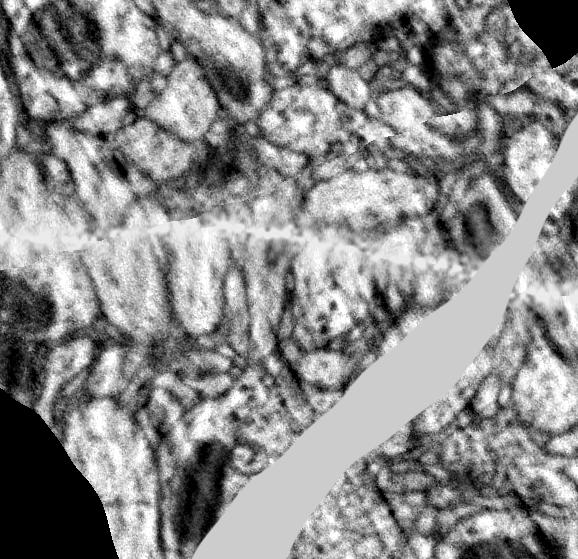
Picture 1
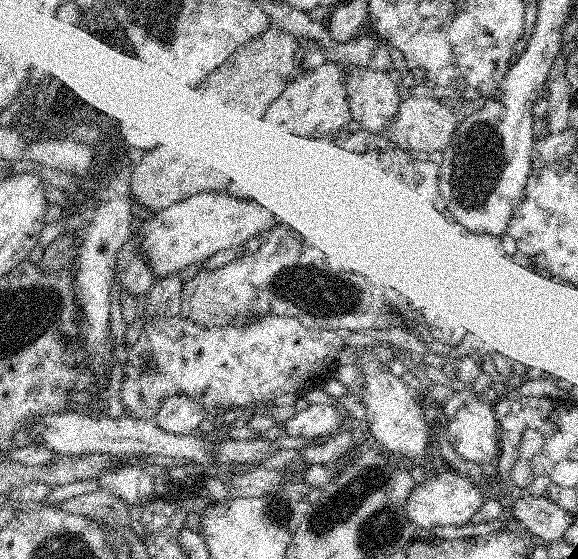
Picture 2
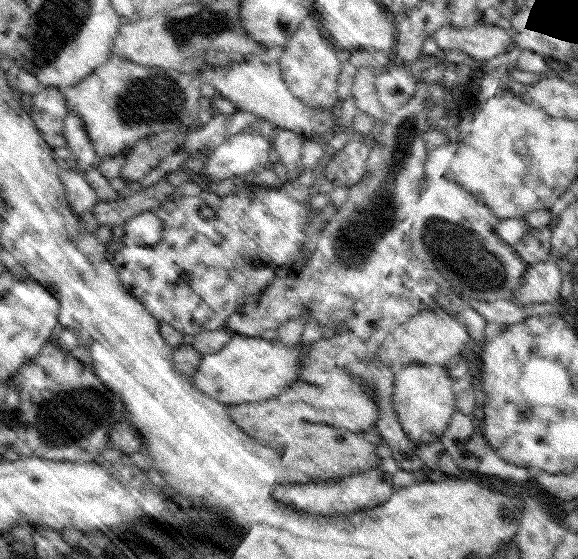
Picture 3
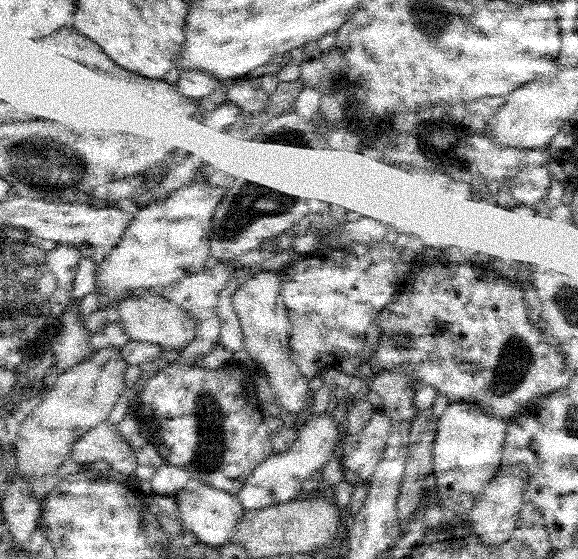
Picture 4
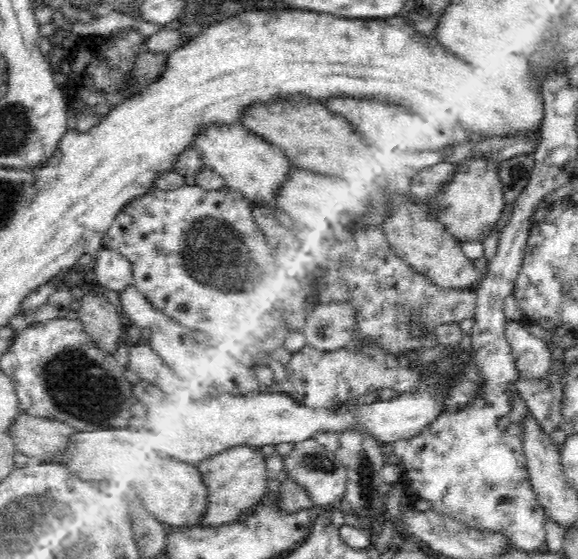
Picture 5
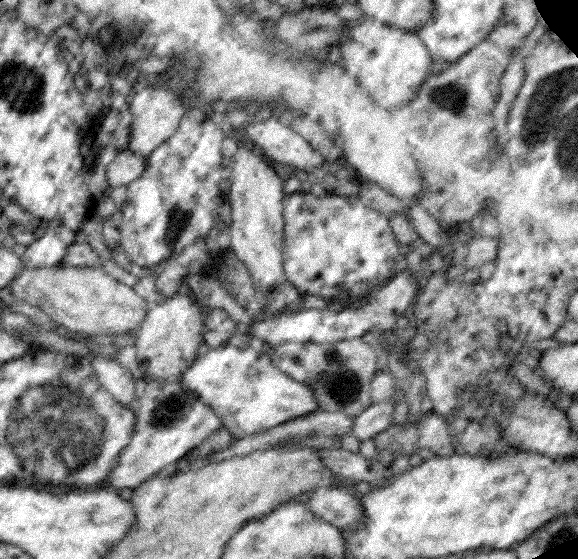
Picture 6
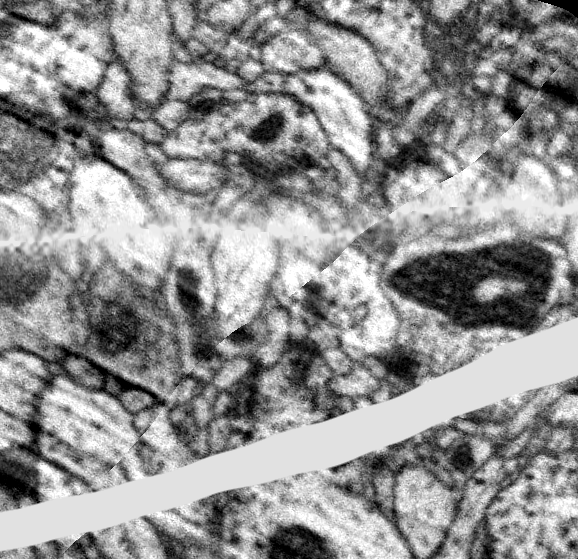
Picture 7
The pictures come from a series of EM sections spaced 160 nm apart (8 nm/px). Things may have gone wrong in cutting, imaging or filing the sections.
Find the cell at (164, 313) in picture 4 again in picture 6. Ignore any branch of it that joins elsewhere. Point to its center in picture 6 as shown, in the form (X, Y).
(168, 339)

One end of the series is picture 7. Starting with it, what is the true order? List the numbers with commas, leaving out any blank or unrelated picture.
7, 4, 6, 1, 2, 3, 5

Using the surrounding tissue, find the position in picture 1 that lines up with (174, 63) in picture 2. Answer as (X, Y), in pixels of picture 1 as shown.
(76, 313)

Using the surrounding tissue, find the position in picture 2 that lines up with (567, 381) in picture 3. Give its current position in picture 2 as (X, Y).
(477, 11)

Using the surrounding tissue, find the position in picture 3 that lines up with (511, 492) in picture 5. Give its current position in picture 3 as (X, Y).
(553, 157)

